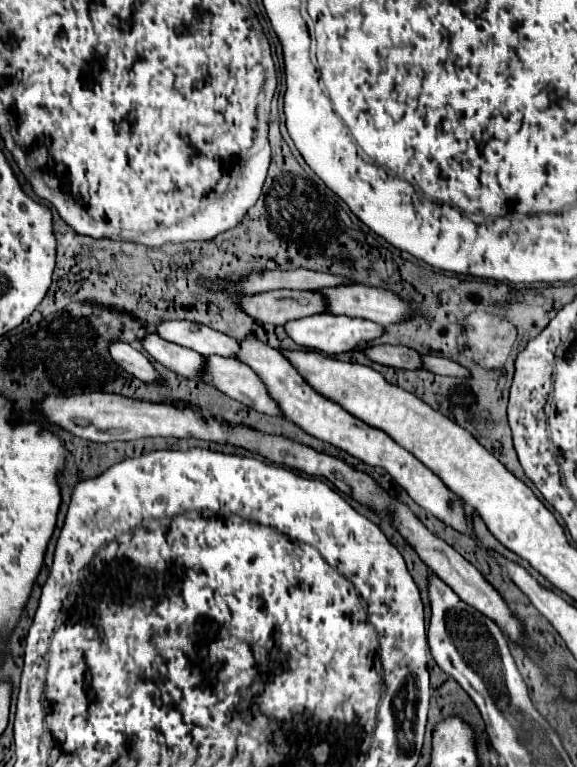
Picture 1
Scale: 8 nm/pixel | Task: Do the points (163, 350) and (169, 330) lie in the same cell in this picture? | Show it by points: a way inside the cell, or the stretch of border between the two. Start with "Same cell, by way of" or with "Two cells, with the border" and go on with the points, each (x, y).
Two cells, with the border (156, 333), (165, 341), (192, 349), (206, 358)

